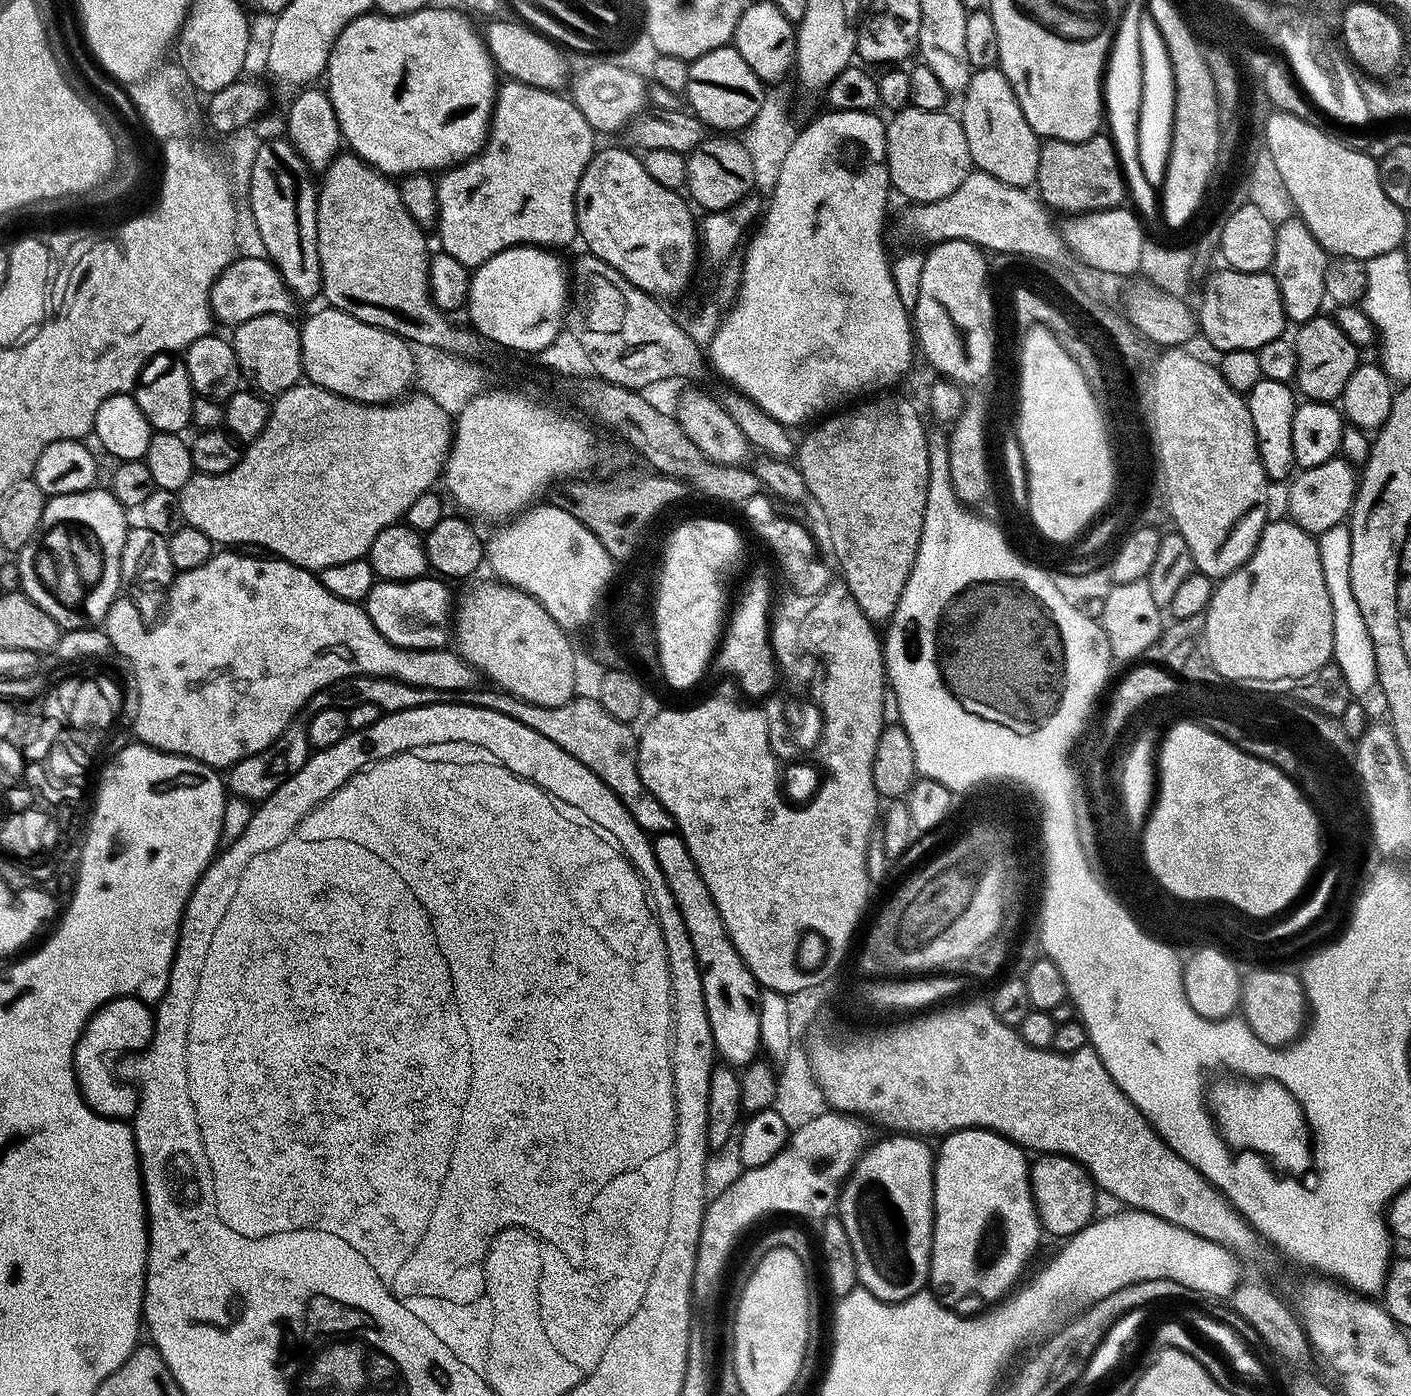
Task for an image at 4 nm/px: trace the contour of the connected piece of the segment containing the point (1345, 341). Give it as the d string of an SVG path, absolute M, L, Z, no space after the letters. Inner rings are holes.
M1318 314L1295 329L1296 370L1294 384L1298 392L1298 387L1300 387L1301 393L1299 392L1299 395L1301 397L1308 400L1336 402L1339 401L1346 382L1349 381L1350 376L1357 368L1356 353L1358 353L1358 348L1342 332L1331 315L1324 315Z

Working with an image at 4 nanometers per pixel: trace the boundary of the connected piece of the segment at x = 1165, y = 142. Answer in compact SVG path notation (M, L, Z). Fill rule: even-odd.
M1141 15L1138 22L1138 42L1142 50L1142 106L1140 107L1140 121L1138 122L1138 158L1142 162L1142 174L1146 174L1146 182L1153 186L1164 183L1164 173L1168 171L1168 155L1172 149L1172 119L1176 105L1176 83L1170 66L1170 58L1166 50L1166 42L1150 15Z

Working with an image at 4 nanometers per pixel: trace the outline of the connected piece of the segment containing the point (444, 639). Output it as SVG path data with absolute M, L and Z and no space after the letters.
M440 578L418 580L380 580L370 590L362 607L370 622L394 646L426 650L443 648L449 643L450 629L454 624L454 596L448 593L449 585Z

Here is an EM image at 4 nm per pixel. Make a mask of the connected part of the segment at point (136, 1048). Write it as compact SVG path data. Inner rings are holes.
M121 996L101 1005L92 1013L87 1026L81 1032L76 1043L73 1056L73 1068L75 1070L76 1083L80 1088L88 1108L99 1116L108 1119L131 1119L135 1115L135 1107L139 1105L139 1087L135 1076L128 1077L123 1073L123 1067L119 1063L123 1058L143 1053L152 1041L155 1032L155 1015L151 1007L143 1000L133 996Z

